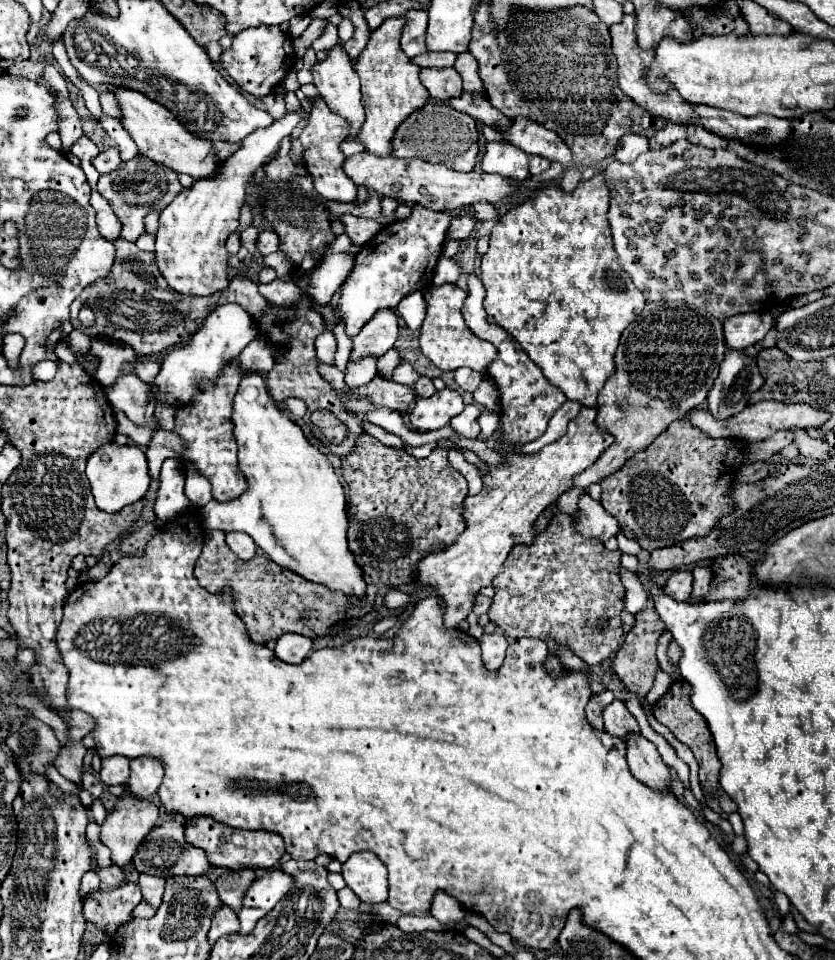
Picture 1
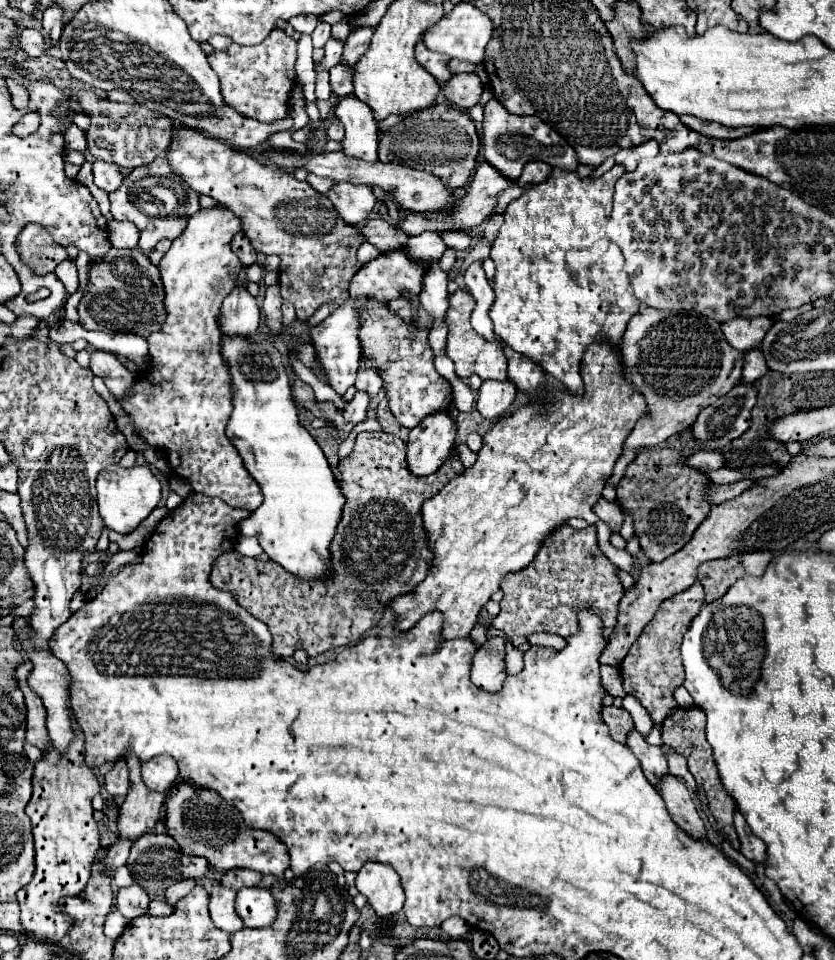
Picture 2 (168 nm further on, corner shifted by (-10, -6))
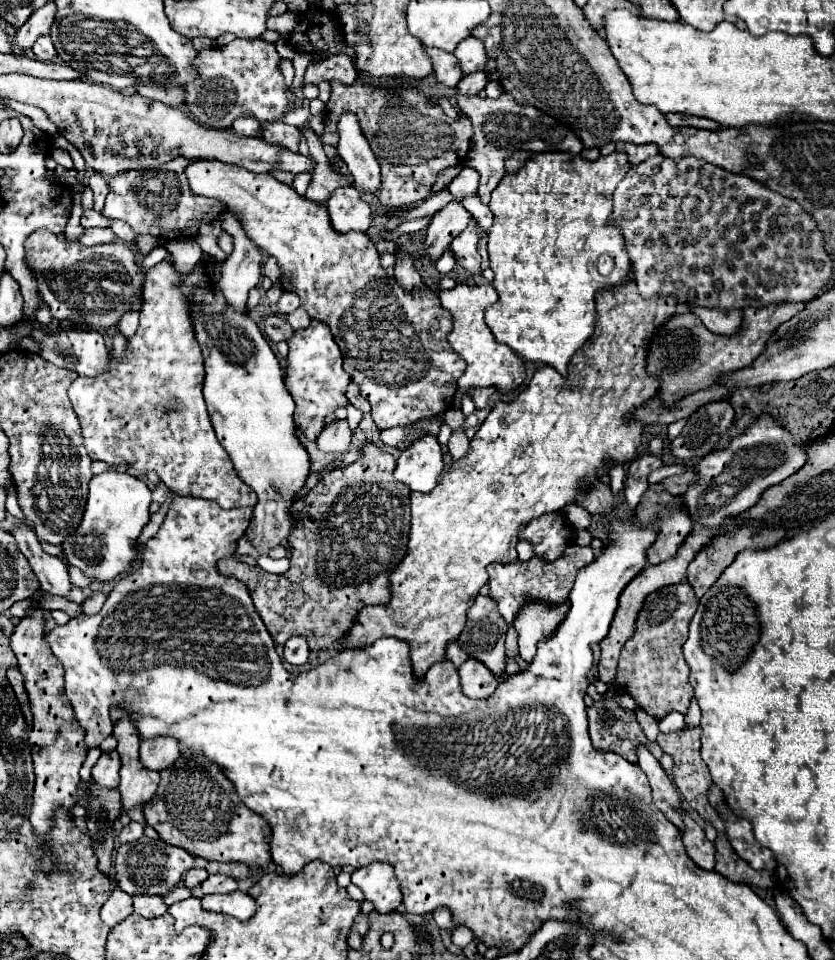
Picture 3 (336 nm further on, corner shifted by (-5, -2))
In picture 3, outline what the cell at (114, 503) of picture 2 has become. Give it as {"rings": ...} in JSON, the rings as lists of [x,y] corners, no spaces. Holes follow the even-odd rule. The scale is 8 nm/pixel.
{"rings":[[[107,470],[103,474],[93,476],[89,482],[89,496],[83,522],[77,528],[77,534],[73,534],[73,538],[67,538],[63,544],[67,562],[81,568],[87,576],[99,582],[109,582],[117,574],[127,572],[137,554],[135,540],[141,534],[143,526],[149,522],[149,504],[151,490],[143,480],[117,470]],[[83,548],[93,550],[95,556],[81,558],[77,550]]]}

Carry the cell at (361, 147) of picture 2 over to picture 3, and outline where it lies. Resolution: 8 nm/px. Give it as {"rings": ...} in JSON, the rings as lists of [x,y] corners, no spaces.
{"rings":[[[343,114],[337,122],[339,130],[339,142],[337,152],[347,164],[355,186],[359,192],[377,192],[381,186],[379,180],[379,162],[373,156],[373,150],[369,148],[369,142],[359,126],[357,114]]]}

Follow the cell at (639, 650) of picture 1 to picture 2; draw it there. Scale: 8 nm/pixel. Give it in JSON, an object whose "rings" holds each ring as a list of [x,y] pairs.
{"rings":[[[694,582],[688,590],[664,600],[656,610],[656,616],[648,622],[648,626],[644,628],[640,638],[632,644],[628,656],[620,664],[622,686],[626,694],[638,698],[656,724],[662,724],[664,718],[672,714],[676,708],[674,690],[684,684],[680,644],[692,618],[700,612],[702,604],[704,604],[704,590],[700,582]]]}

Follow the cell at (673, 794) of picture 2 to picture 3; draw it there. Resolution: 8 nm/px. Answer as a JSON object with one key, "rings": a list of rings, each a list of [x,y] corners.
{"rings":[[[687,810],[681,812],[681,818],[685,822],[685,830],[683,830],[683,844],[685,844],[685,850],[689,854],[689,858],[705,868],[705,870],[713,870],[715,866],[715,846],[713,842],[707,840],[703,828],[689,816]]]}

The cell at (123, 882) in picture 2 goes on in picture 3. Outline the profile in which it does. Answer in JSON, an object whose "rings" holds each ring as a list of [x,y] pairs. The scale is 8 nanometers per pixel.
{"rings":[[[115,884],[109,900],[107,900],[107,902],[103,904],[103,908],[101,908],[101,918],[103,918],[103,922],[105,922],[107,926],[113,928],[115,924],[123,922],[129,914],[133,914],[133,908],[131,908],[129,898],[131,898],[131,896],[129,896],[127,892],[123,892],[123,890],[119,888],[119,884]]]}

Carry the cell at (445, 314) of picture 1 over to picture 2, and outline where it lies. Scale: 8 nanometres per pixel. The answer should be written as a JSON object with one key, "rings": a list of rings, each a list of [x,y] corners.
{"rings":[[[456,290],[448,300],[450,300],[450,308],[446,312],[446,324],[448,324],[446,354],[454,362],[456,374],[460,378],[470,378],[472,374],[476,374],[482,380],[506,380],[506,356],[502,352],[502,346],[498,346],[498,342],[490,342],[482,338],[470,326],[470,314],[474,310],[472,294],[466,290]]]}

